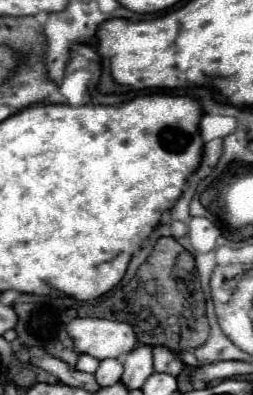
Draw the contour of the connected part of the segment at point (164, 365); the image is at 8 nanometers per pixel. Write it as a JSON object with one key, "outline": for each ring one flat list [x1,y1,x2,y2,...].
{"outline":[[156,346,154,348,154,372,166,372,172,376,178,376,184,370,184,360,180,358,180,352,170,350,168,346]]}

